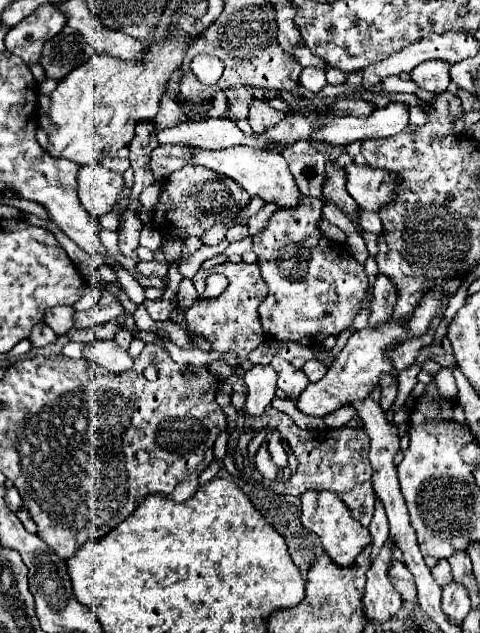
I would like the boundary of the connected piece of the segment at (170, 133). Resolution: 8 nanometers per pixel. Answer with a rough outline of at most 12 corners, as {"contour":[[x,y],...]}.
{"contour":[[231,119],[185,121],[157,129],[157,141],[187,147],[265,147]]}

